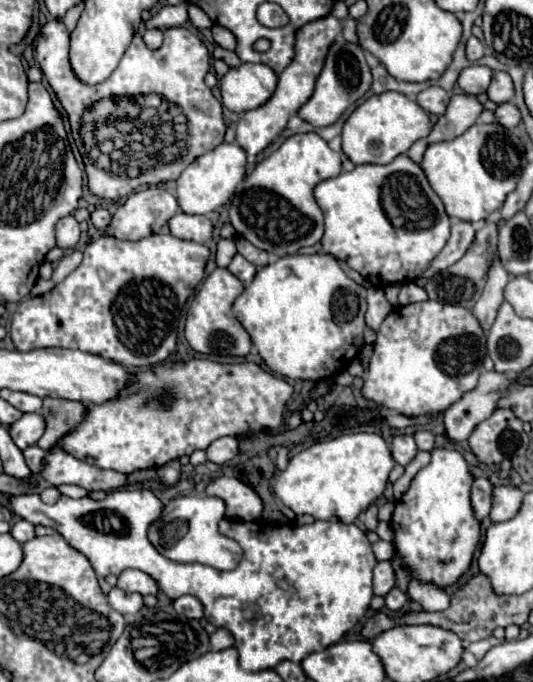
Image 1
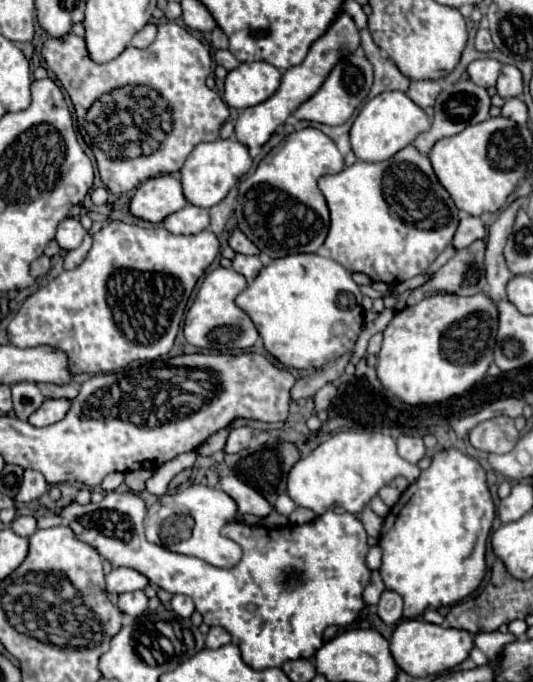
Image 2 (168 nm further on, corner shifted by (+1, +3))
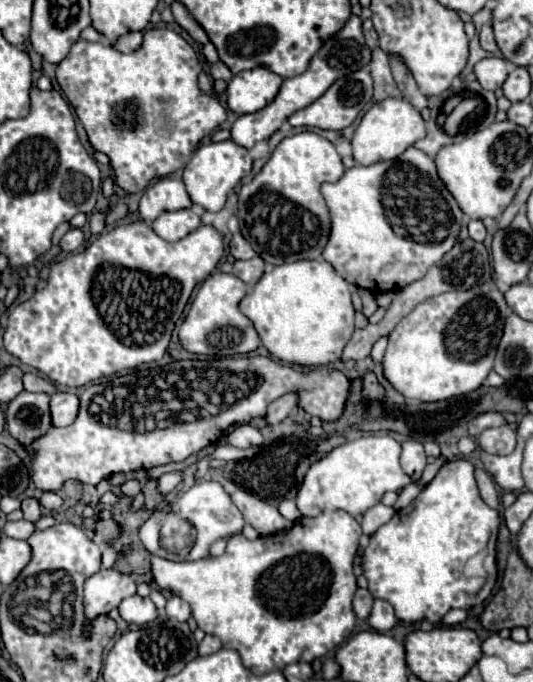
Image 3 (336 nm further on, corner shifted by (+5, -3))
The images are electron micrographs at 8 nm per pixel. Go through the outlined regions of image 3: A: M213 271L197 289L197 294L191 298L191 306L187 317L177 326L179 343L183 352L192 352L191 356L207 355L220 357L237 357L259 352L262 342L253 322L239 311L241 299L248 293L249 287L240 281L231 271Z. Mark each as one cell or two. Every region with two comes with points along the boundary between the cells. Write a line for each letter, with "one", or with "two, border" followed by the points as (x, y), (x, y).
A: one

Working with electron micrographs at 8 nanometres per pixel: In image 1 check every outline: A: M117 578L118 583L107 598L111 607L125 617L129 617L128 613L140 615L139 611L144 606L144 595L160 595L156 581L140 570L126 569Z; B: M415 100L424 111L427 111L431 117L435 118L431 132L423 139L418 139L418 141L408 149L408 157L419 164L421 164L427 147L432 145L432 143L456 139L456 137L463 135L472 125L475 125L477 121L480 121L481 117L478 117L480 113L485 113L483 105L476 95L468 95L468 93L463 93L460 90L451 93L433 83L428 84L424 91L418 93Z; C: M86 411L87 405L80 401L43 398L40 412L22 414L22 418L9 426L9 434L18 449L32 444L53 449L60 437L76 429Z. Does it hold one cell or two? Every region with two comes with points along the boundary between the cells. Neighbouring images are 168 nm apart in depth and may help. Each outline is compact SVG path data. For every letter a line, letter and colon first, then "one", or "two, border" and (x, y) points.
A: two, border (115, 587), (117, 586), (127, 592), (138, 592), (142, 596)
B: two, border (452, 93), (444, 108), (444, 112), (435, 118)
C: two, border (39, 412), (46, 425), (37, 443)

